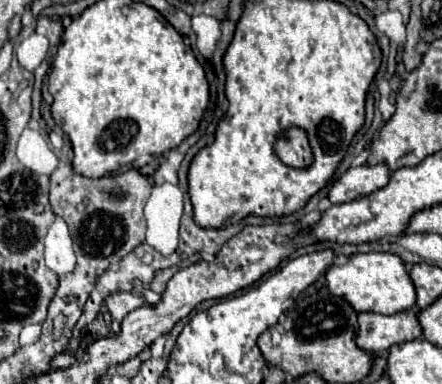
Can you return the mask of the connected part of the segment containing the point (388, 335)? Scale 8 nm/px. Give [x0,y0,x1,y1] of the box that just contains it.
[357,308,423,352]

